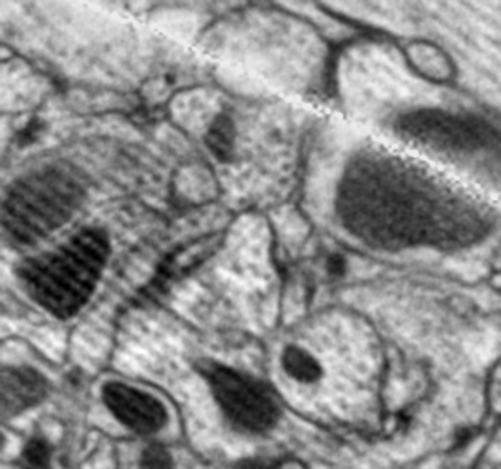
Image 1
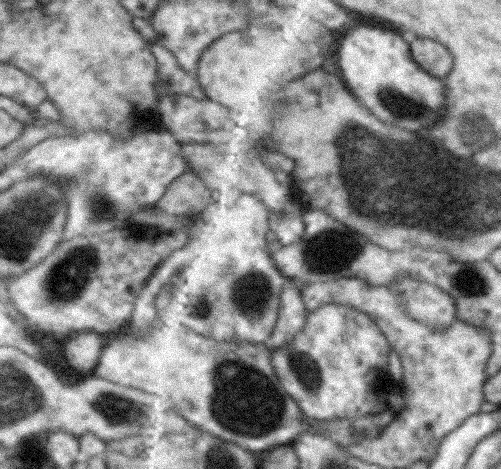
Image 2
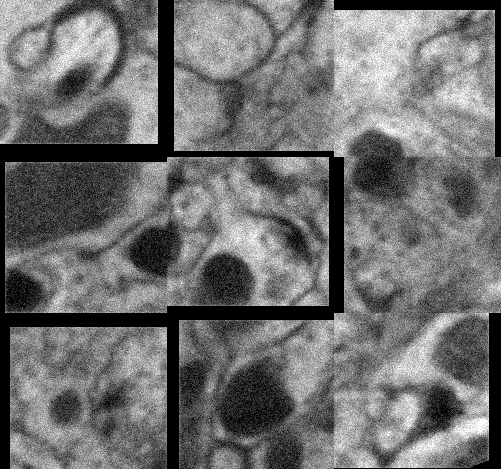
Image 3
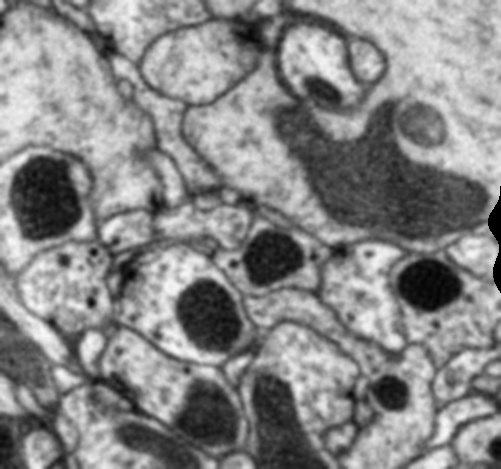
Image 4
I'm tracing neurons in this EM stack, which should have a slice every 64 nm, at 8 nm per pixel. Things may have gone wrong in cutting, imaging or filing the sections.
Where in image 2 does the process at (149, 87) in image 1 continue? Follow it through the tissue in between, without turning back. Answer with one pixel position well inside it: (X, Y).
(172, 80)

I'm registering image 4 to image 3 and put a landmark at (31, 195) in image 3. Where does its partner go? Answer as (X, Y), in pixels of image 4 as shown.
(397, 186)

